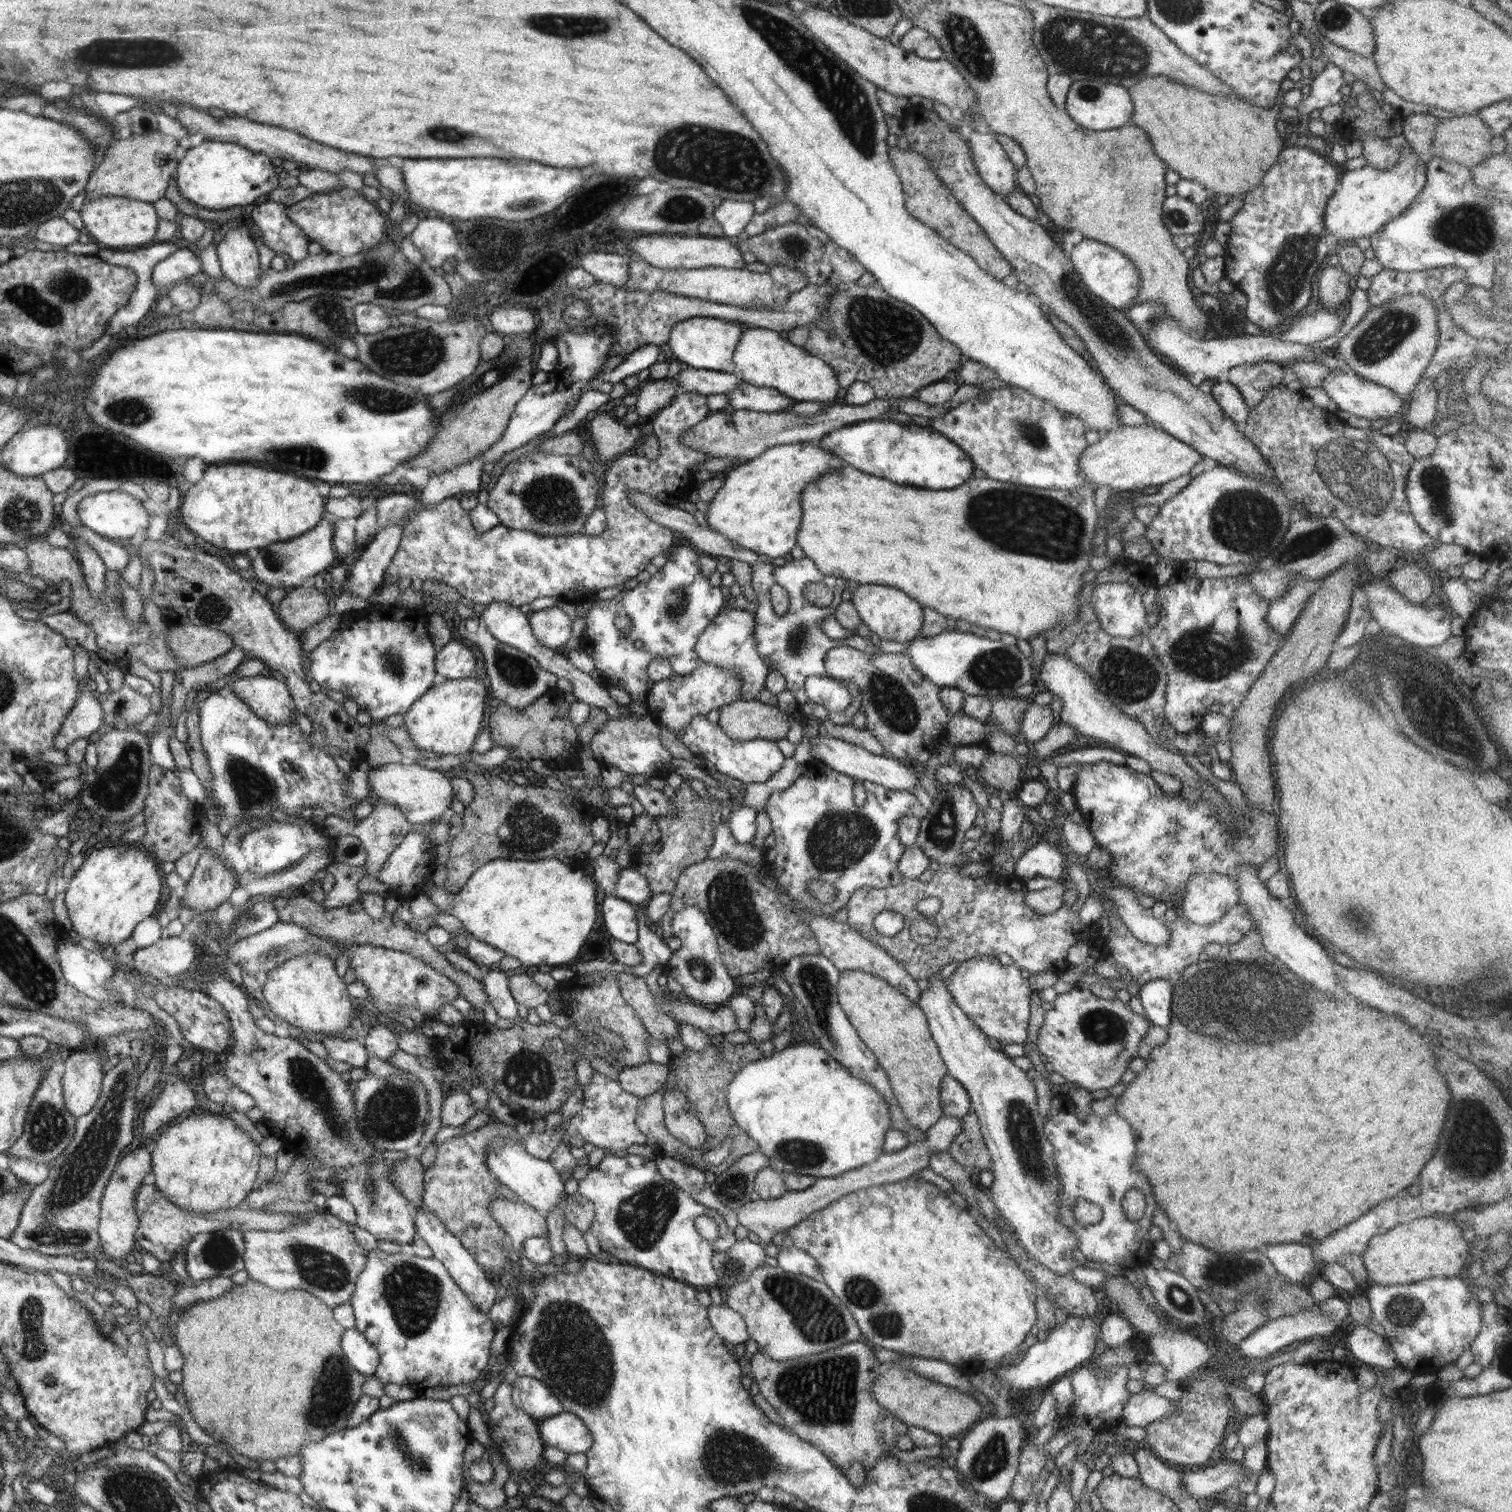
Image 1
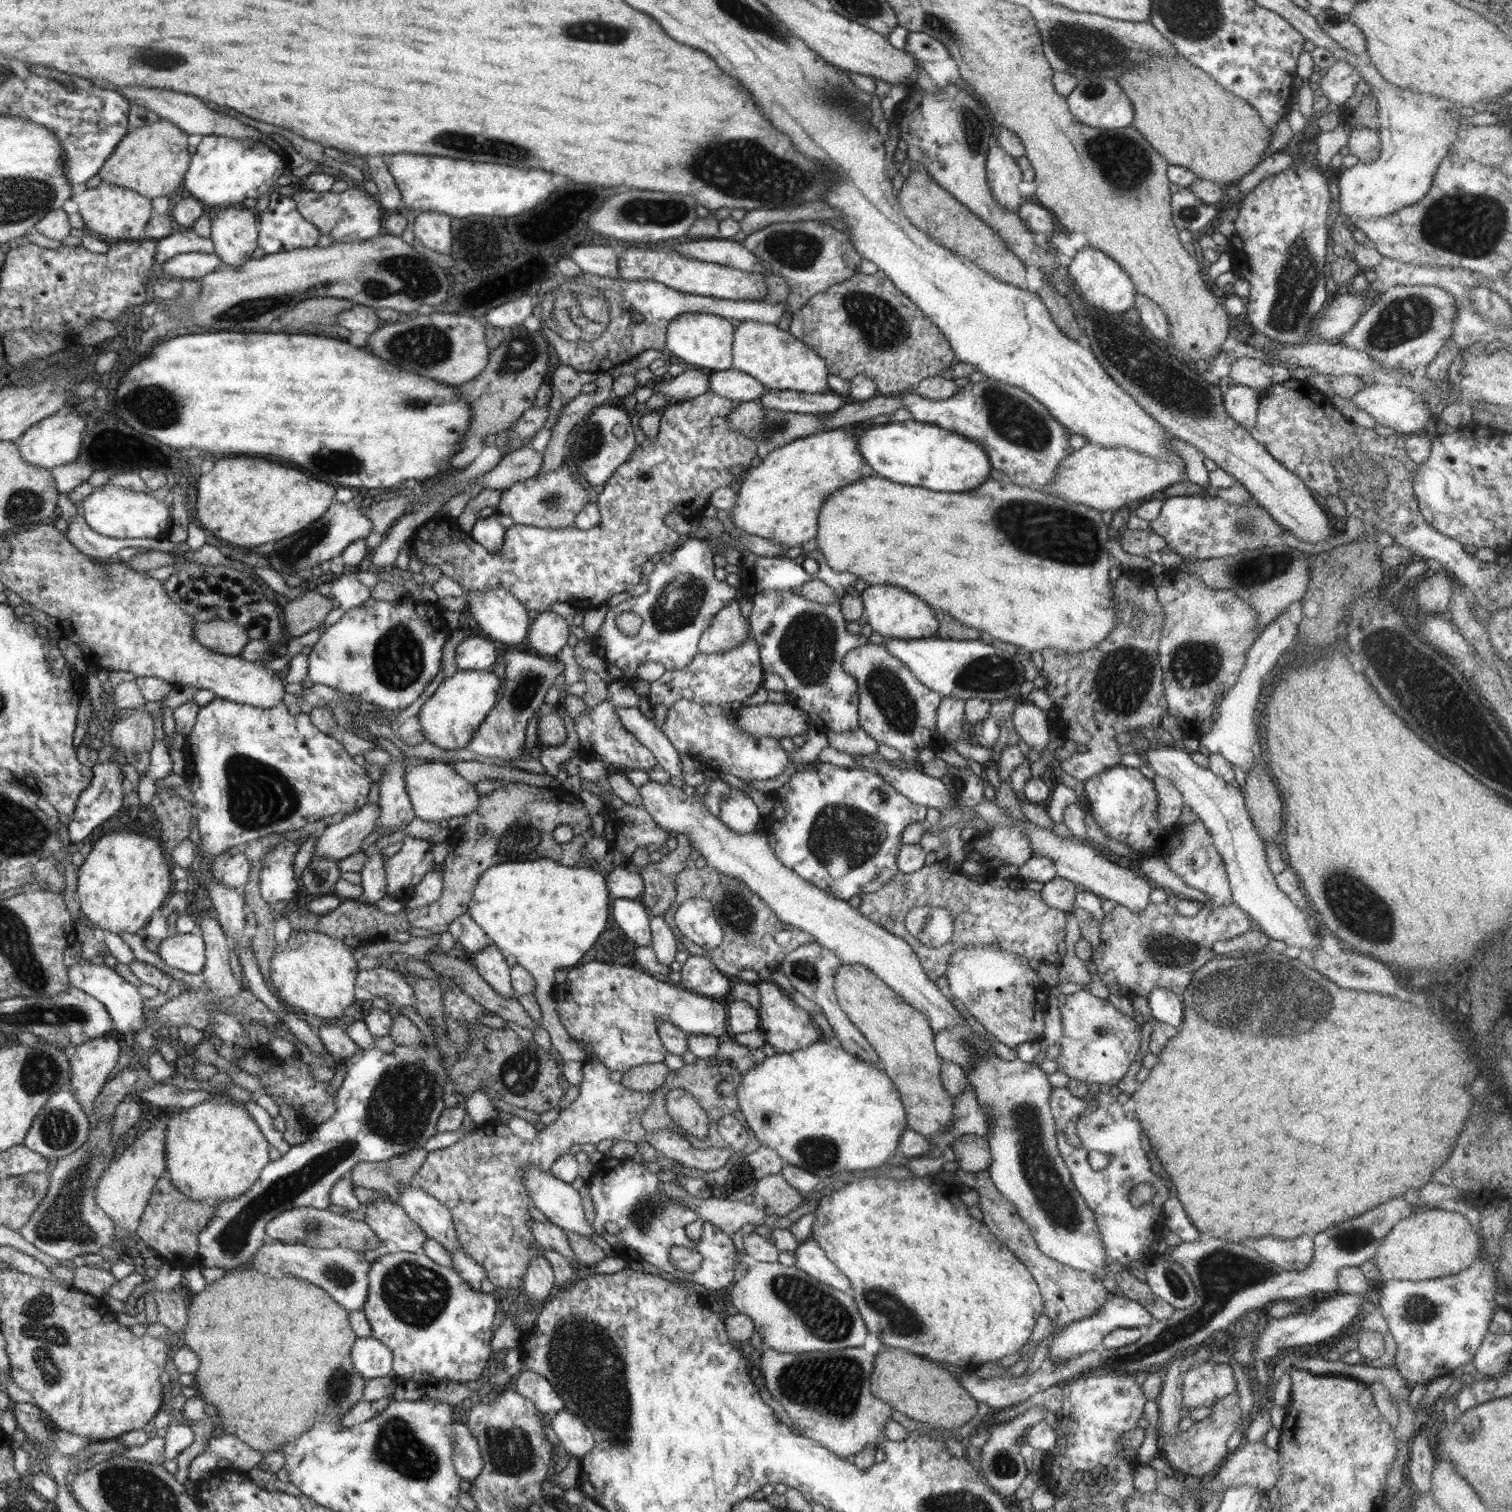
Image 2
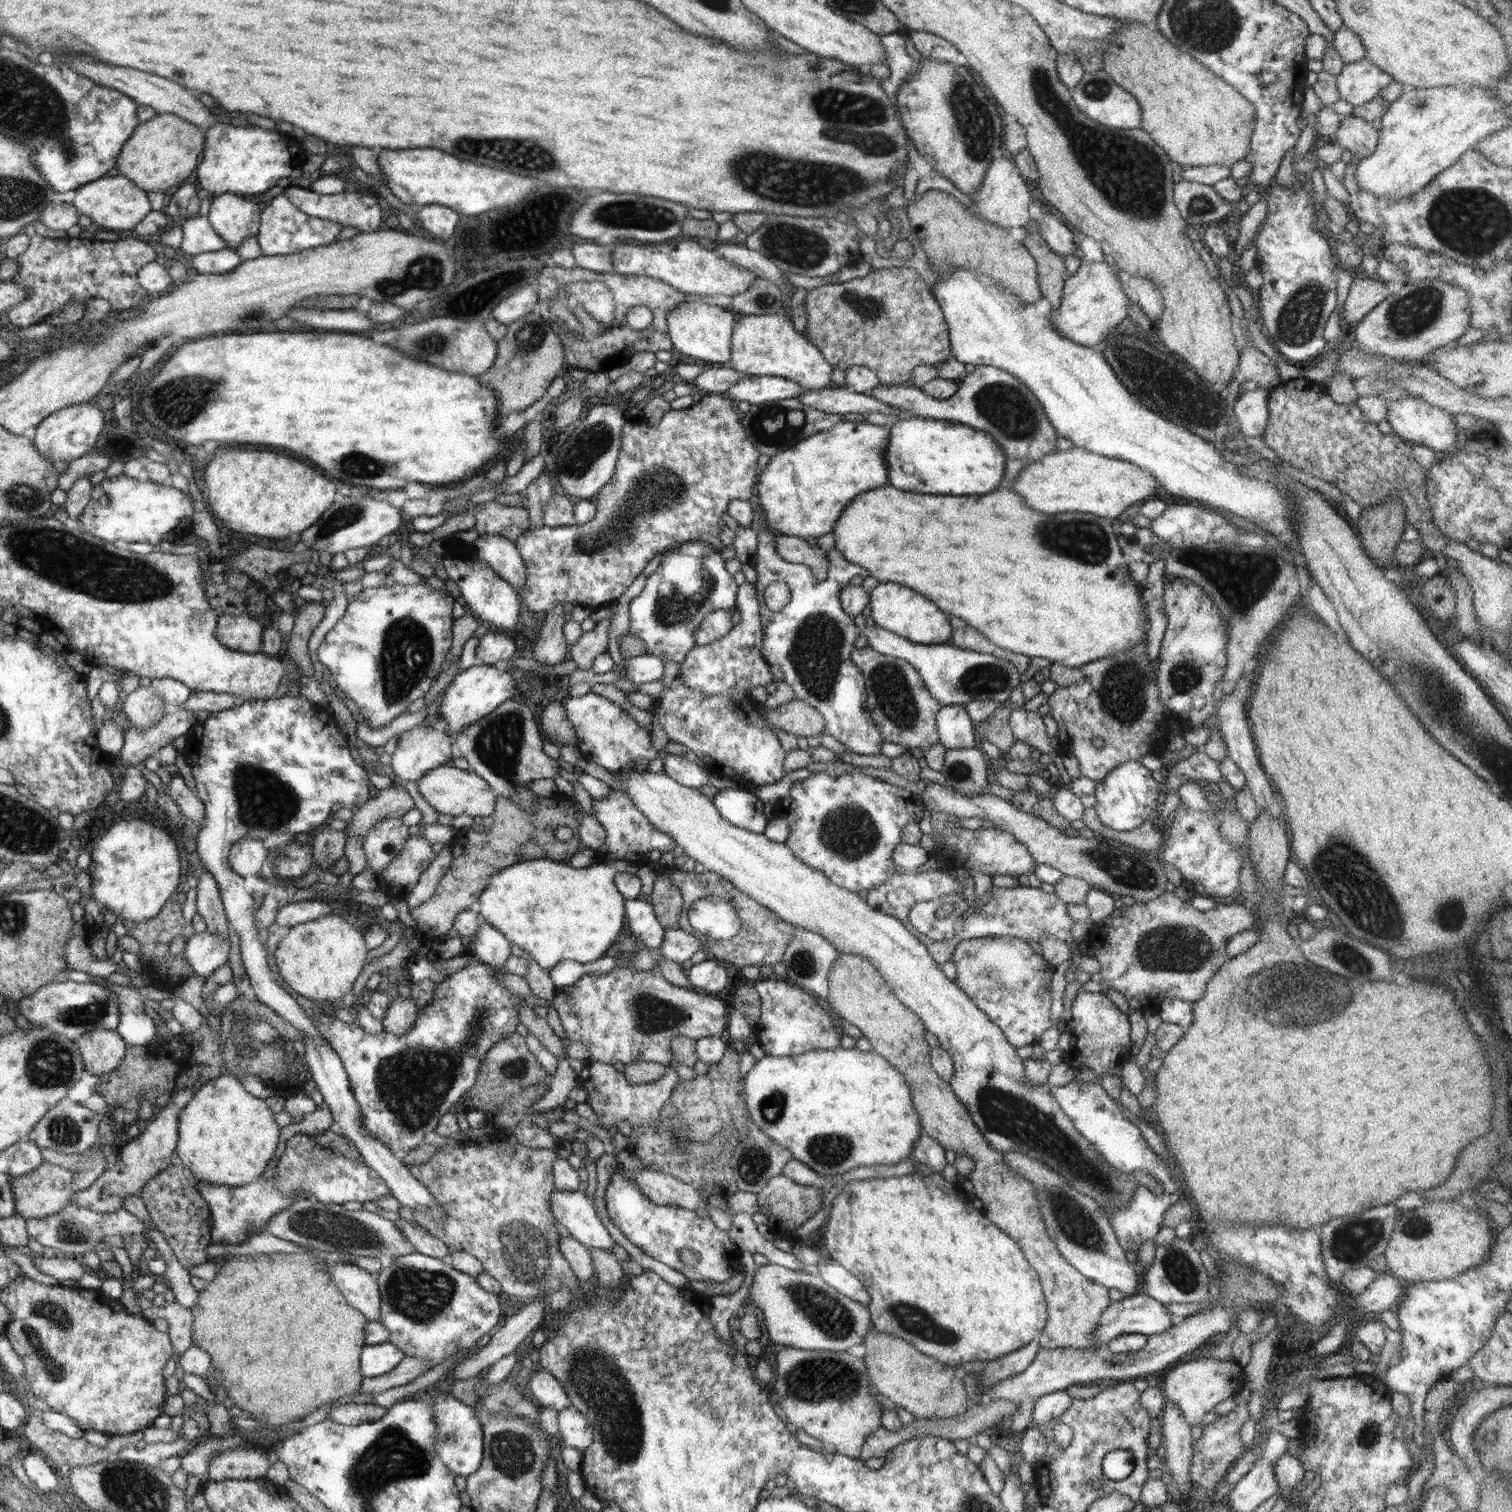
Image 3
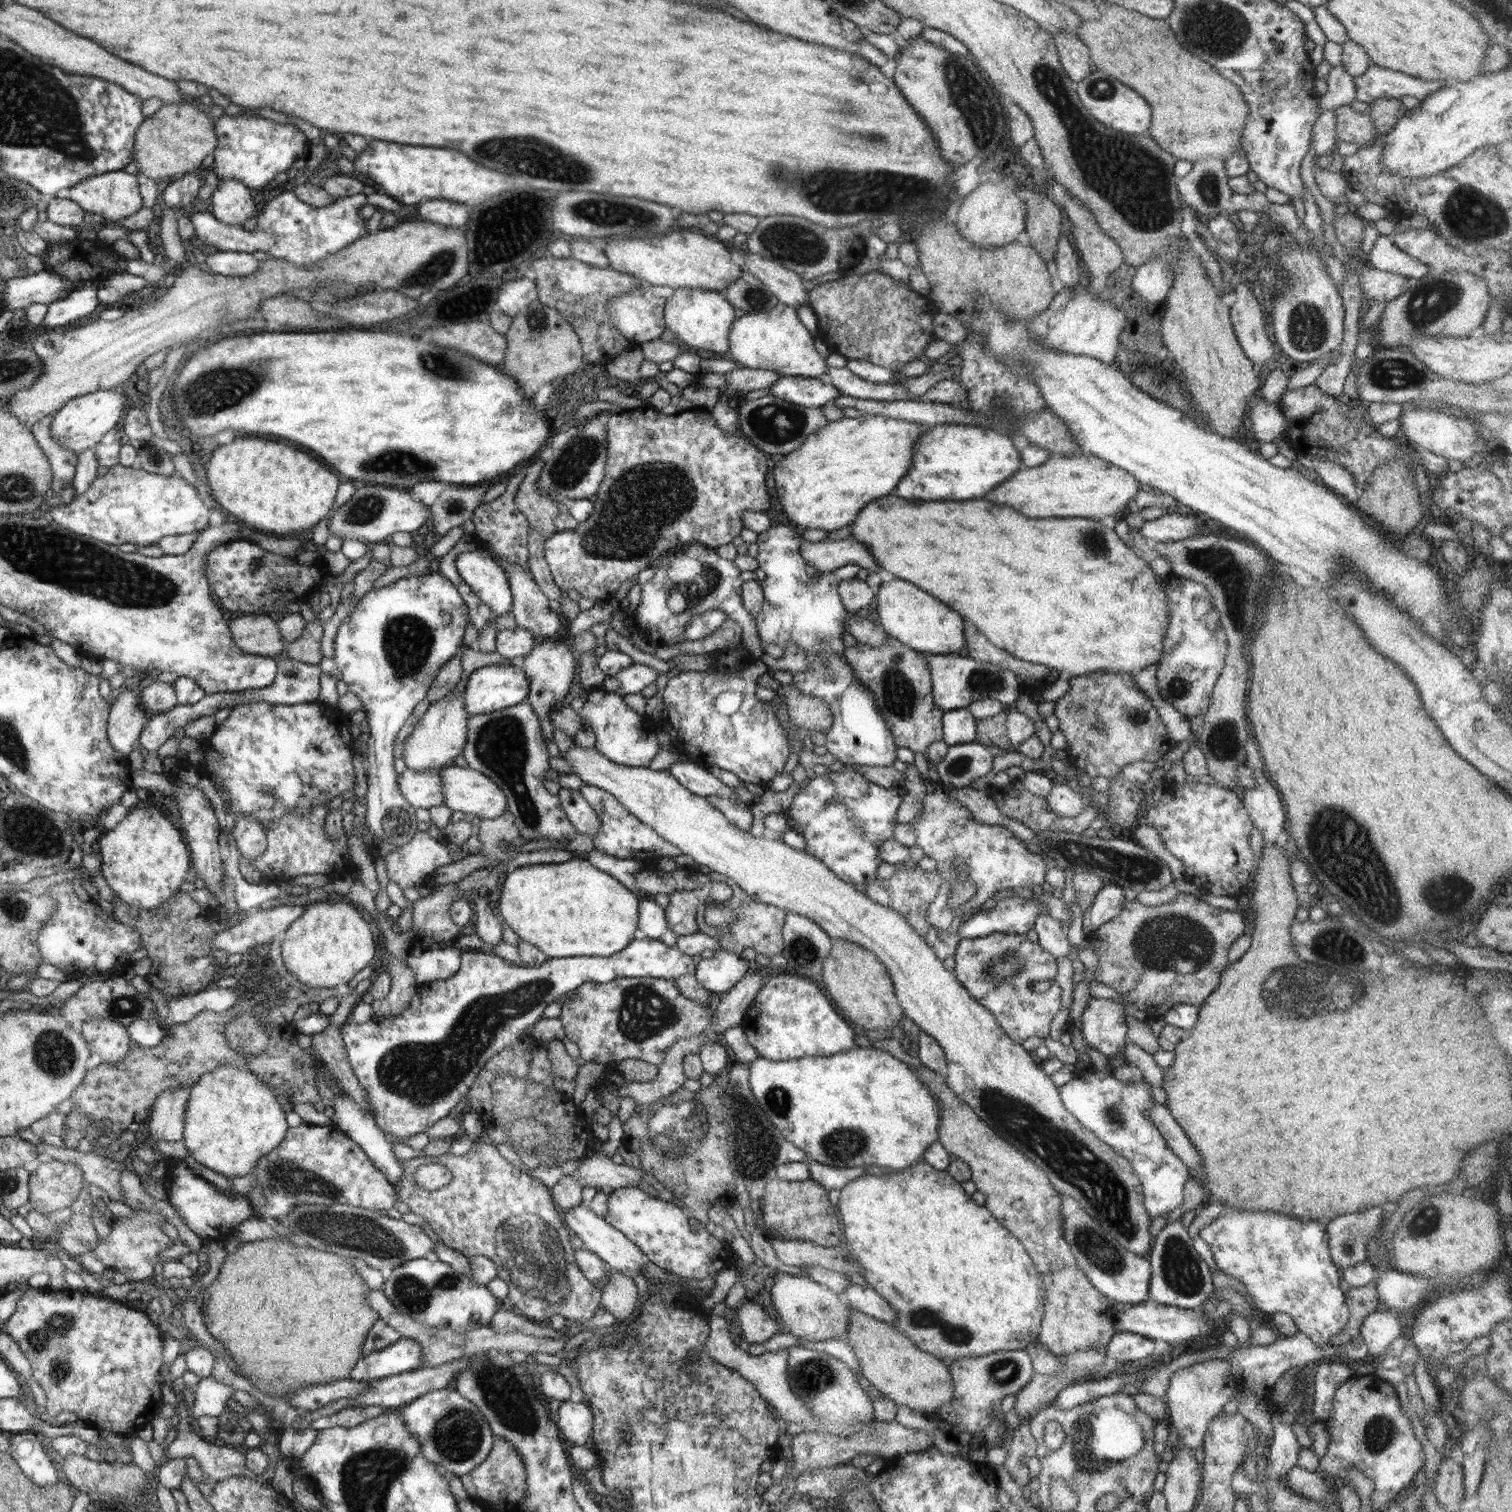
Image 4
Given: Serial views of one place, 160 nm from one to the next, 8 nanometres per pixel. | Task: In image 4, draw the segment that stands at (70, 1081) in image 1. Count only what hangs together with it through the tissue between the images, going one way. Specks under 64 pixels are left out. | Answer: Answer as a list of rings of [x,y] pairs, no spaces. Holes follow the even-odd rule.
[[[89,1018],[78,1029],[91,1045],[93,1052],[102,1057],[103,1063],[114,1065],[128,1055],[132,1040],[123,1024],[113,1019]]]

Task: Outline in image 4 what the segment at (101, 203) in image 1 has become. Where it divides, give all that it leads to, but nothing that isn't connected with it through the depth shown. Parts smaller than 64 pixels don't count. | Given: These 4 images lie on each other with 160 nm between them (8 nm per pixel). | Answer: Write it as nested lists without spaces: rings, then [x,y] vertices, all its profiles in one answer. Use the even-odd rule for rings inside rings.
[[[124,170],[108,172],[104,175],[94,176],[91,179],[83,180],[75,187],[64,189],[54,195],[55,197],[68,197],[81,206],[85,212],[99,214],[104,219],[112,222],[122,222],[132,214],[136,214],[142,208],[142,197],[140,196],[137,176],[128,174]]]

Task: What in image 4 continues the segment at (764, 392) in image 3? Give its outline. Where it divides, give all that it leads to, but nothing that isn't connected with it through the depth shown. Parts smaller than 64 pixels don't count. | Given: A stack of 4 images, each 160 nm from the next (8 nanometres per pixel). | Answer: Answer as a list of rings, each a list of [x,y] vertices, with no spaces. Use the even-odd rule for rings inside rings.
[[[782,376],[770,386],[772,397],[789,400],[794,404],[821,408],[838,398],[840,391],[828,380],[805,376]]]

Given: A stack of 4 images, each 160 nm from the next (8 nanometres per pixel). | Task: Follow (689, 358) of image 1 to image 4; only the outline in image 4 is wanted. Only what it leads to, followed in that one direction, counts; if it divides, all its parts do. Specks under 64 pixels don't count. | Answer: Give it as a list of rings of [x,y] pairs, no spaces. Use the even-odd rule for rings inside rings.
[[[702,288],[675,289],[672,297],[667,299],[664,310],[667,328],[670,329],[685,346],[700,350],[715,352],[717,355],[724,354],[729,349],[729,332],[732,323],[737,319],[739,312],[728,299],[724,299],[720,292]]]

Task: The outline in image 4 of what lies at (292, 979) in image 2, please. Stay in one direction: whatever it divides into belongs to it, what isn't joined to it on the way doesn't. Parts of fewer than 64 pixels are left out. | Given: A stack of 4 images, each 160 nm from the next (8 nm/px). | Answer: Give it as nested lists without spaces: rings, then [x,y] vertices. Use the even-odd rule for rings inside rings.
[[[314,902],[295,920],[281,942],[284,966],[310,988],[334,988],[348,984],[354,974],[368,966],[376,954],[370,924],[356,912],[350,902]]]

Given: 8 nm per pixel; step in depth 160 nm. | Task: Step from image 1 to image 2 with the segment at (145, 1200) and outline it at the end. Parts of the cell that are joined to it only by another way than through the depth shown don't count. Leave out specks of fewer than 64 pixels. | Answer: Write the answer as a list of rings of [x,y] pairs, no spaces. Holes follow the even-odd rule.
[[[167,1175],[159,1177],[154,1194],[144,1212],[140,1227],[135,1233],[163,1260],[181,1269],[194,1266],[198,1262],[199,1235],[214,1217],[214,1205],[209,1201],[194,1201],[180,1193]],[[311,1207],[294,1208],[280,1213],[267,1224],[266,1233],[270,1239],[278,1239],[286,1243],[304,1243],[314,1248],[334,1248],[342,1244],[360,1252],[373,1250],[377,1248],[379,1242],[382,1242],[370,1225],[363,1220],[354,1220],[347,1218],[344,1214],[334,1214],[328,1209]]]

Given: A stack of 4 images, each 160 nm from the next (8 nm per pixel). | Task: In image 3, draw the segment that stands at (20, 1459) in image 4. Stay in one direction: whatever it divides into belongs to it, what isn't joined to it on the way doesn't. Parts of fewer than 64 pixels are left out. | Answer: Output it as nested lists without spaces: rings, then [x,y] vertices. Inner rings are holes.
[[[37,1450],[28,1453],[22,1460],[25,1468],[25,1481],[40,1488],[44,1493],[60,1491],[62,1487],[58,1482],[55,1469],[50,1466],[48,1459]]]

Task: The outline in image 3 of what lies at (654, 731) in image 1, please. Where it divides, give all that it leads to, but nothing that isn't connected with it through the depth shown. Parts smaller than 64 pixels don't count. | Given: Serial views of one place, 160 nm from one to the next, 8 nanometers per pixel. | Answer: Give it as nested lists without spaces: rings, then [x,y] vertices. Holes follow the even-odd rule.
[[[590,691],[580,698],[568,697],[564,708],[576,732],[575,745],[584,759],[615,772],[629,768],[639,761],[649,763],[658,757],[657,750],[650,741],[650,730],[636,723],[634,718],[615,702]]]

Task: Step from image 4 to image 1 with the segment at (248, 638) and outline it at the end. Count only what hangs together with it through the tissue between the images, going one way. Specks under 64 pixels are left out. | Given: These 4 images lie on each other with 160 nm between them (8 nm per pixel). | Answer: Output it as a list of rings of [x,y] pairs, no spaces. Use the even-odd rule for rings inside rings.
[[[176,625],[167,637],[176,661],[188,669],[216,660],[235,646],[228,633],[195,625]]]

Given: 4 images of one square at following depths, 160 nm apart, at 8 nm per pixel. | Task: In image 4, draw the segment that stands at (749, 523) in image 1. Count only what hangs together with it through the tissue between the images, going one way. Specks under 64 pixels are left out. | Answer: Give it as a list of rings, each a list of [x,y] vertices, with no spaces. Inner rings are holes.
[[[867,414],[867,416],[864,415],[864,417],[858,419],[843,417],[837,421],[830,421],[825,425],[825,428],[817,430],[815,433],[806,437],[804,442],[800,442],[796,450],[789,452],[787,455],[783,455],[779,461],[775,462],[774,470],[772,470],[772,478],[775,478],[776,498],[778,498],[778,502],[780,502],[780,508],[782,508],[784,516],[787,516],[788,522],[795,526],[795,531],[802,534],[802,536],[806,534],[807,530],[812,530],[813,528],[832,531],[850,525],[858,516],[861,508],[864,508],[864,506],[876,500],[876,498],[886,496],[886,494],[892,494],[892,492],[896,490],[898,480],[906,474],[911,464],[914,443],[918,441],[918,437],[926,430],[927,429],[923,428],[922,424],[918,424],[917,422],[896,420],[895,418],[880,416],[879,414]]]

